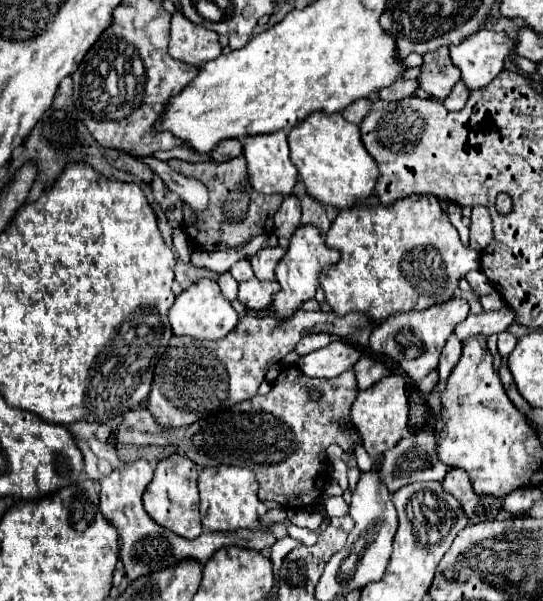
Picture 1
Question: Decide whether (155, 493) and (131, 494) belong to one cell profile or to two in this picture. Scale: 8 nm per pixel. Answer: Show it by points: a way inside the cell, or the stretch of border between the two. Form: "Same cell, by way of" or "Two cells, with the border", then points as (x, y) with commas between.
Two cells, with the border (154, 464), (155, 472), (152, 481), (148, 484), (143, 495), (146, 512), (160, 526), (184, 538), (196, 539), (204, 530)

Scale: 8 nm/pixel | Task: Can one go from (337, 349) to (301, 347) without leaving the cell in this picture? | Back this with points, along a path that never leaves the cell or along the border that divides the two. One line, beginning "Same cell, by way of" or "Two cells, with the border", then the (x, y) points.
Two cells, with the border (300, 356), (305, 356), (306, 354), (310, 354), (310, 352), (315, 352), (320, 348), (324, 348), (324, 346), (330, 344), (330, 342), (334, 338)

